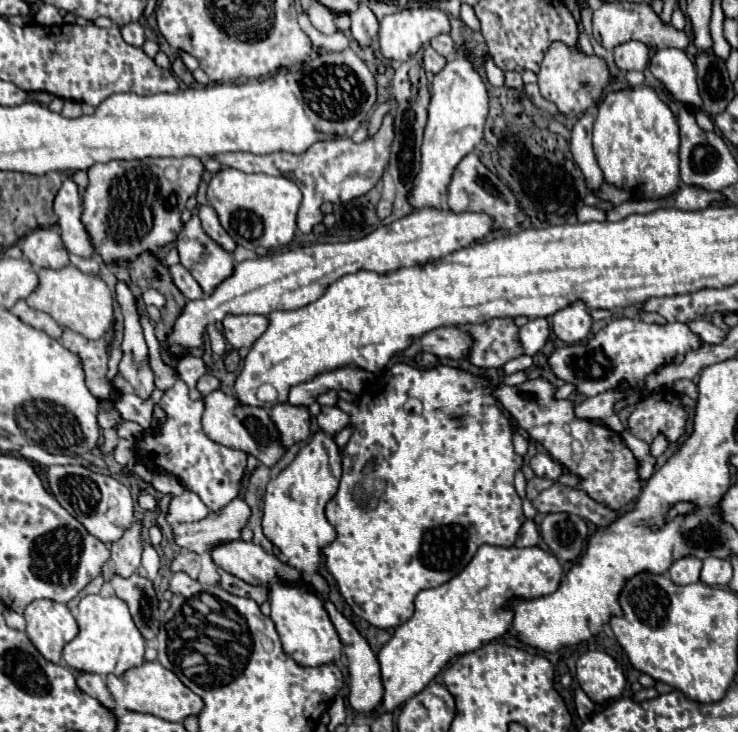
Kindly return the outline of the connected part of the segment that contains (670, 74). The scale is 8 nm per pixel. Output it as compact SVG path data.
M658 49L650 59L652 75L666 85L666 89L674 95L674 99L700 107L702 99L698 95L696 85L696 69L694 63L682 49Z

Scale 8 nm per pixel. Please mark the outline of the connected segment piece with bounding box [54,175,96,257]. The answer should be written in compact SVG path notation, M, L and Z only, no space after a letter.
M70 175L64 177L64 183L54 199L54 211L58 215L58 225L66 249L78 257L94 257L96 249L82 223L82 199L78 185Z

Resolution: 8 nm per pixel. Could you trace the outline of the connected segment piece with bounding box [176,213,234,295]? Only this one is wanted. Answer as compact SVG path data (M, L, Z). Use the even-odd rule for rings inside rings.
M196 213L180 231L176 247L180 253L180 263L192 273L206 295L212 287L216 287L216 283L220 283L220 279L232 275L232 255L228 255L204 233Z

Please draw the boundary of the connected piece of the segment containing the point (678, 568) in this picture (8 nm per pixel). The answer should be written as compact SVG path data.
M686 555L672 563L672 567L668 569L668 575L674 583L688 585L688 583L700 581L700 569L702 569L702 561L698 557Z

